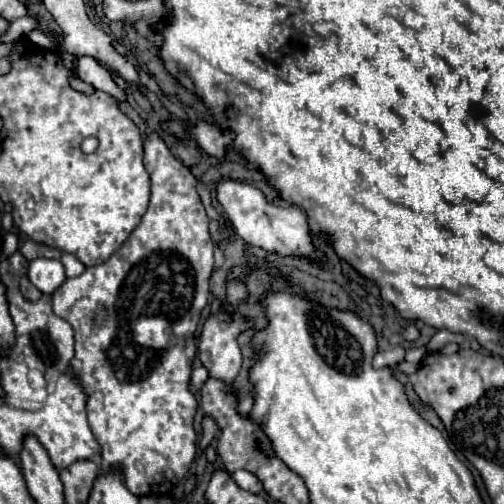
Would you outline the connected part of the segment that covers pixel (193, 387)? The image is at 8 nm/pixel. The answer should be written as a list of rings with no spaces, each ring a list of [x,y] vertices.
[[[204,366],[194,368],[191,374],[189,389],[192,392],[199,391],[208,379],[209,379],[209,372]]]

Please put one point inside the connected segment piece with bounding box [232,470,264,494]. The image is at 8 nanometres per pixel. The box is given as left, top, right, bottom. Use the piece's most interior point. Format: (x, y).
(244, 479)

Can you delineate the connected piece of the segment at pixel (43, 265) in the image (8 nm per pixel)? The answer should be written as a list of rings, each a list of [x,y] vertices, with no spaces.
[[[36,258],[28,266],[28,278],[42,294],[52,294],[66,280],[66,274],[60,260]]]

